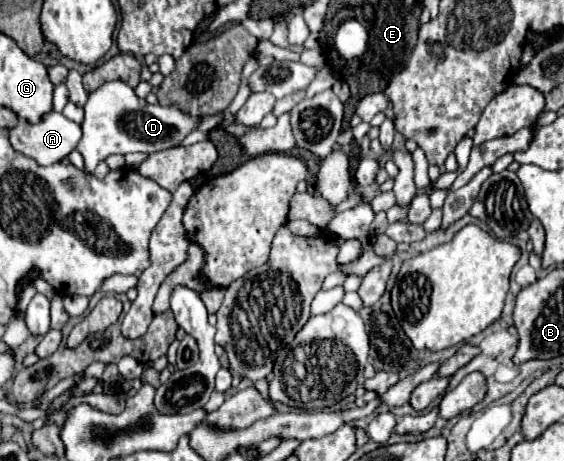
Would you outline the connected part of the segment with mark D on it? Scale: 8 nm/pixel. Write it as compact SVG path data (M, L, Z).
M106 82L98 90L88 94L88 102L84 106L82 120L82 138L76 150L84 156L85 170L93 174L98 162L108 158L110 154L128 154L128 152L158 152L164 148L172 148L184 140L196 126L198 118L184 116L178 108L152 106L146 100L134 94L134 90L122 82Z

